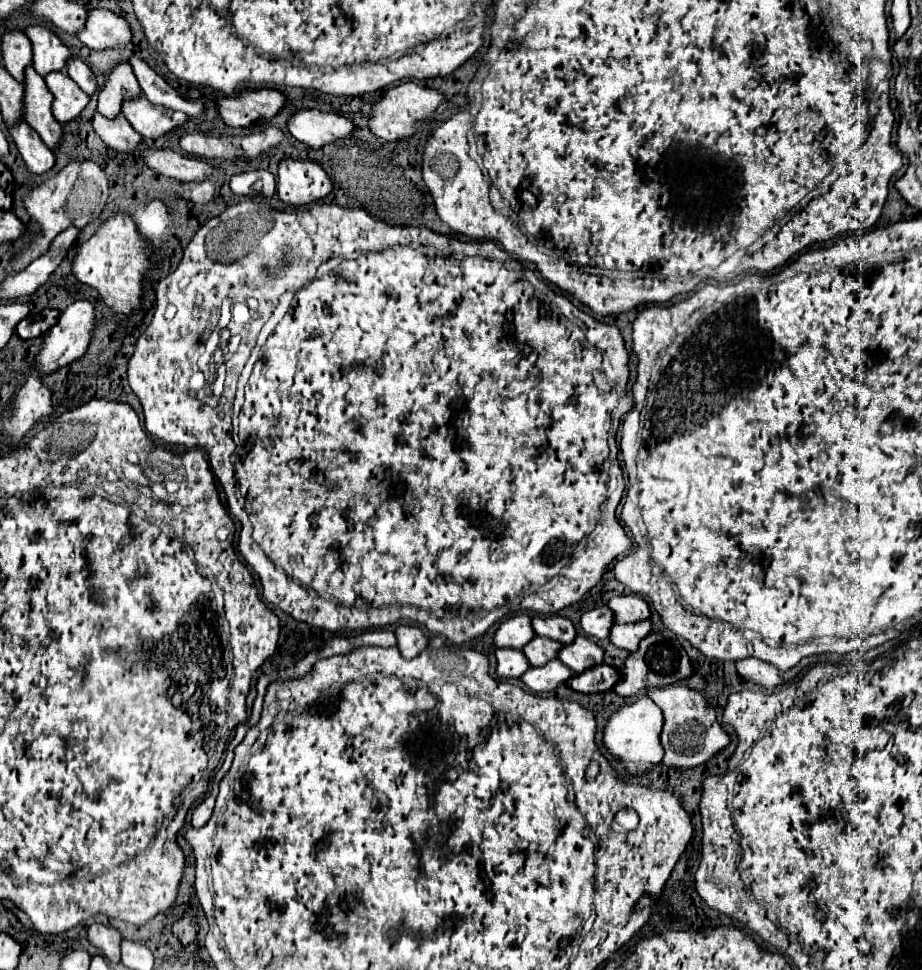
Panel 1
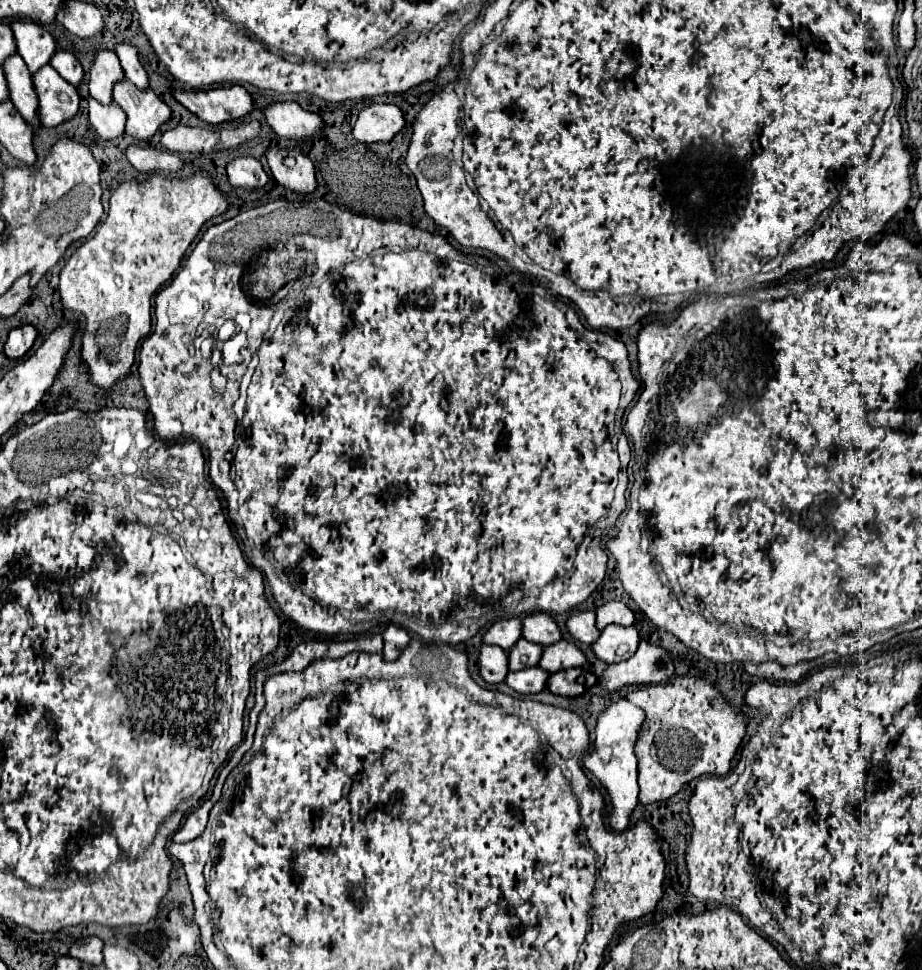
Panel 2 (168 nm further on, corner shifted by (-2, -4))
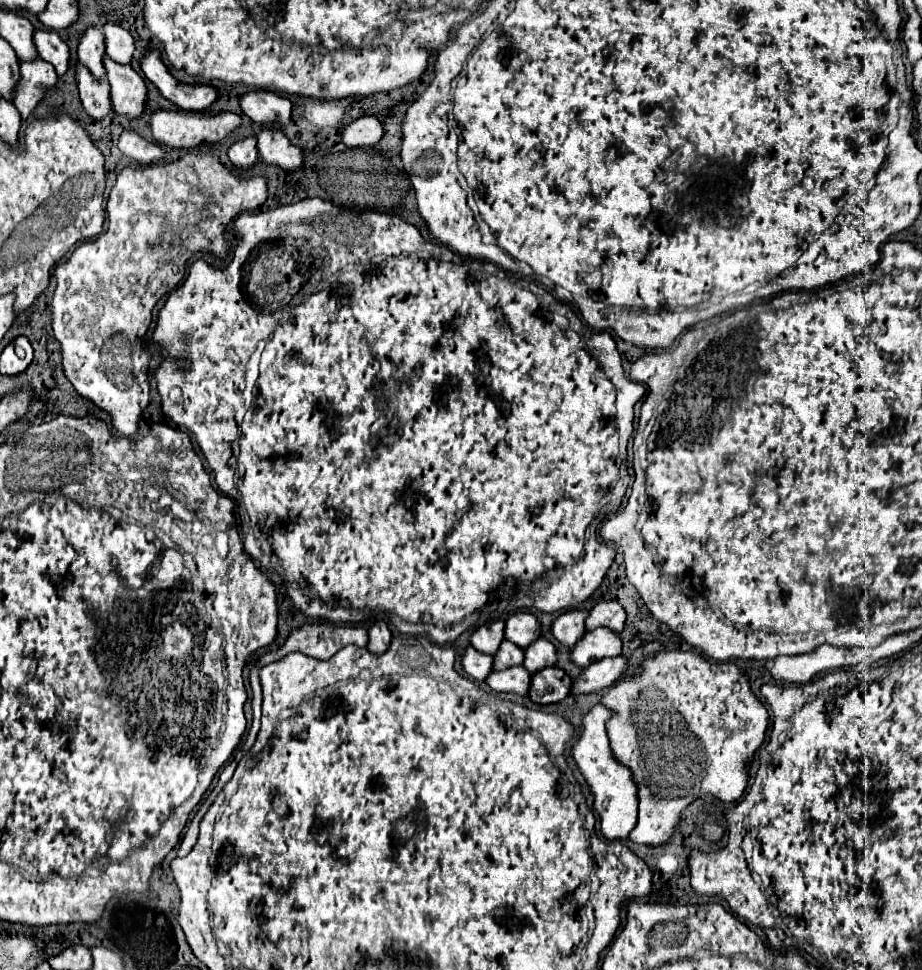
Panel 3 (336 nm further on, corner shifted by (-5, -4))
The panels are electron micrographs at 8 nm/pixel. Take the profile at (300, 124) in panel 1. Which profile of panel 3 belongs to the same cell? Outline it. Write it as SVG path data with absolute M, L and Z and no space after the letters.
M257 90L249 92L241 98L243 114L247 114L257 124L273 124L273 126L287 126L291 122L293 104L289 98Z

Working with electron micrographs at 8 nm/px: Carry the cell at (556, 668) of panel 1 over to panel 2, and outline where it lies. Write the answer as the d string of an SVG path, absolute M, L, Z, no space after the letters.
M538 666L528 668L528 670L518 670L518 672L508 672L506 676L506 684L516 690L518 694L538 694L544 690L546 680L548 680L548 672L540 670Z

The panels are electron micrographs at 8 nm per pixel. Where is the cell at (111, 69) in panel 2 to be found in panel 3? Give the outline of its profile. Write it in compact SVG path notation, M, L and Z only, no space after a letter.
M89 28L83 34L83 38L79 38L79 62L91 72L95 80L103 80L107 74L103 58L105 58L105 36L97 28Z

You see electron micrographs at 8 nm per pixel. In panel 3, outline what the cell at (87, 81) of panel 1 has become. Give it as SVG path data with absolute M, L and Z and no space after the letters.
M37 30L35 46L39 50L39 58L43 58L45 62L53 64L59 76L63 76L67 72L71 54L69 54L69 46L59 38L59 34Z

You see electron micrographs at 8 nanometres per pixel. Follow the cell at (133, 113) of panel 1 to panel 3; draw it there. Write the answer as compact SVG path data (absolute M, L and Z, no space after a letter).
M105 56L105 68L111 84L111 102L115 114L131 120L141 118L147 106L147 86L143 78L131 66L117 64L109 56Z

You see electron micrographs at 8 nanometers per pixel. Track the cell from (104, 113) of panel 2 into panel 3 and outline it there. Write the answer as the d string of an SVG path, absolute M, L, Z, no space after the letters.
M77 64L77 86L83 108L93 120L103 120L107 114L111 114L113 104L111 104L111 92L107 80L95 82L95 78L91 78L85 66Z

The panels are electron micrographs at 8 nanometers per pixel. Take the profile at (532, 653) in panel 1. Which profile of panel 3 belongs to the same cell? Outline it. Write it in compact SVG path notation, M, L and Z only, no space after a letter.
M503 640L499 646L499 652L493 656L493 670L505 670L511 666L521 666L523 664L523 648L515 646L509 640Z

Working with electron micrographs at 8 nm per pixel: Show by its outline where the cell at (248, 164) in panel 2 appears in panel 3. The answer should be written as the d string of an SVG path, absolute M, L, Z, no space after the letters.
M245 138L229 148L229 160L233 166L241 170L251 170L257 162L257 140L255 138Z

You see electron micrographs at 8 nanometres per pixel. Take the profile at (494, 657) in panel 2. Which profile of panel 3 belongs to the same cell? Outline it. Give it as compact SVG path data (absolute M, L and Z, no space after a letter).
M467 646L461 664L463 664L463 670L477 682L485 682L487 676L493 672L493 656L481 654L473 646Z

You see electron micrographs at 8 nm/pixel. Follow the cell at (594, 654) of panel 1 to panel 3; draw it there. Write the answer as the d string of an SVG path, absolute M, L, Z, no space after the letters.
M539 638L531 646L525 648L523 666L527 670L531 670L531 674L535 674L535 672L539 672L539 670L543 670L547 666L555 666L557 656L559 656L559 652L555 650L555 646L547 638Z

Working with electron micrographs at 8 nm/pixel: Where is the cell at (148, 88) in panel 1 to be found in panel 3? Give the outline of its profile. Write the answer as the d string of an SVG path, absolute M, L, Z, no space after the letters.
M105 24L103 34L105 34L107 56L119 64L129 64L133 58L133 52L135 52L133 36L115 24Z

